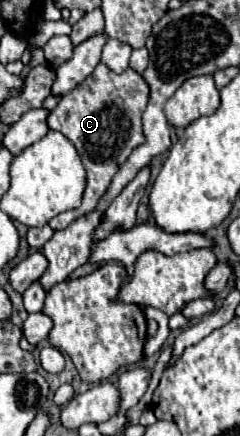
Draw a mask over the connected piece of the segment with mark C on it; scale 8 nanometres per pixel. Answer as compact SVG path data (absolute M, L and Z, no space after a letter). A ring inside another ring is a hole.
M99 63L81 85L77 85L57 103L53 111L49 111L47 125L53 131L63 133L75 145L87 171L87 189L81 207L53 217L49 221L53 229L65 229L69 227L69 223L73 223L73 219L79 219L81 215L87 215L89 211L97 209L101 195L105 195L105 191L109 189L109 183L113 181L113 175L119 171L121 163L125 163L125 159L135 147L145 143L141 115L147 107L147 101L149 85L137 71L127 69L117 75L109 71L109 67Z

